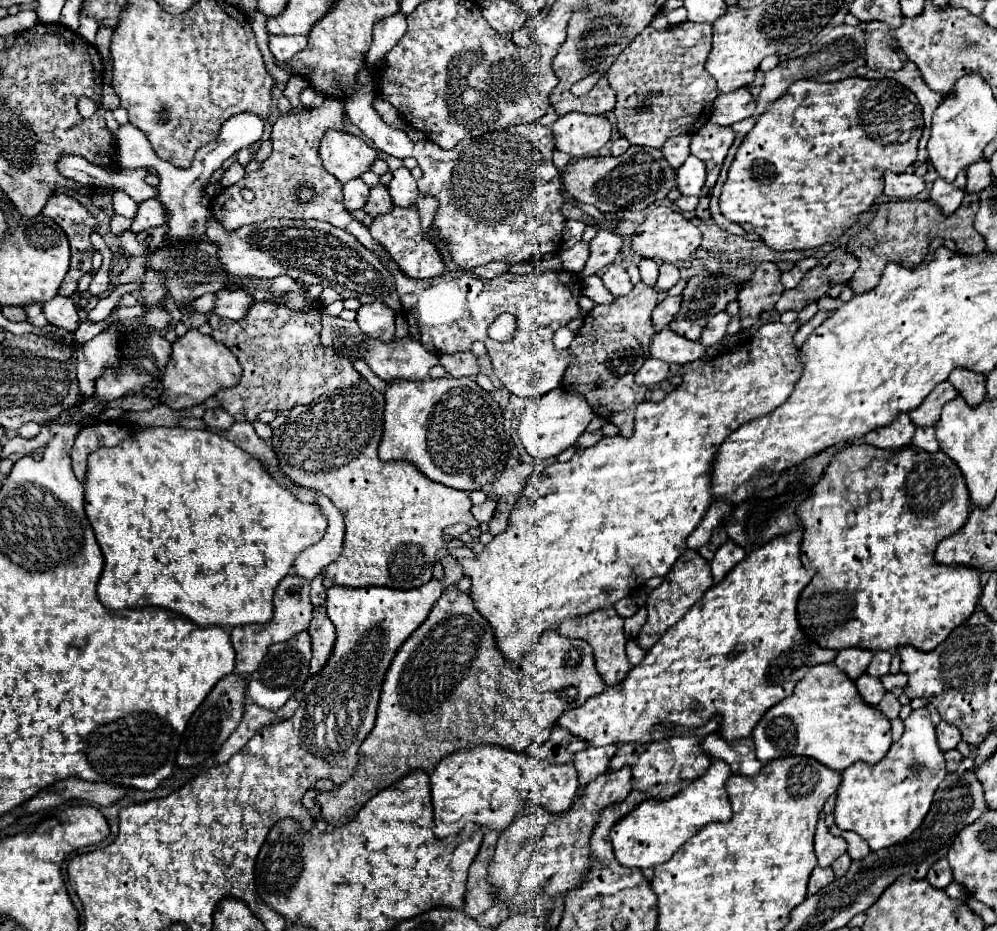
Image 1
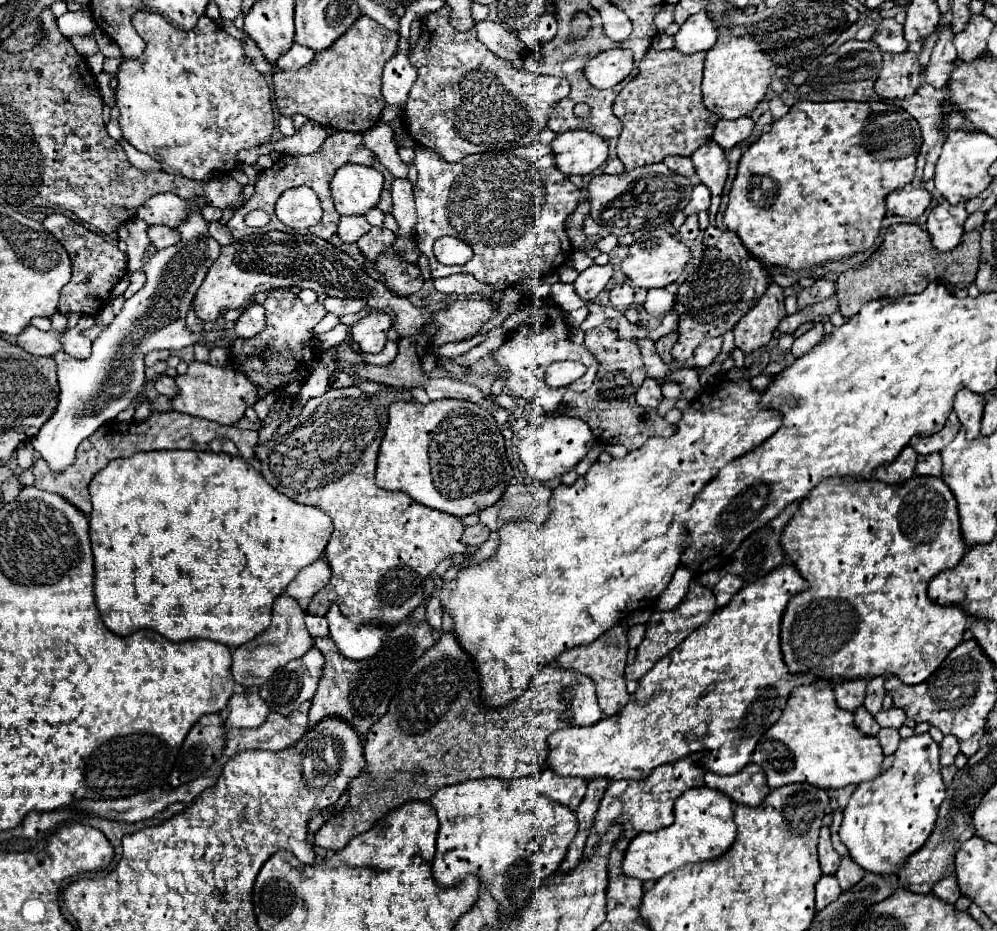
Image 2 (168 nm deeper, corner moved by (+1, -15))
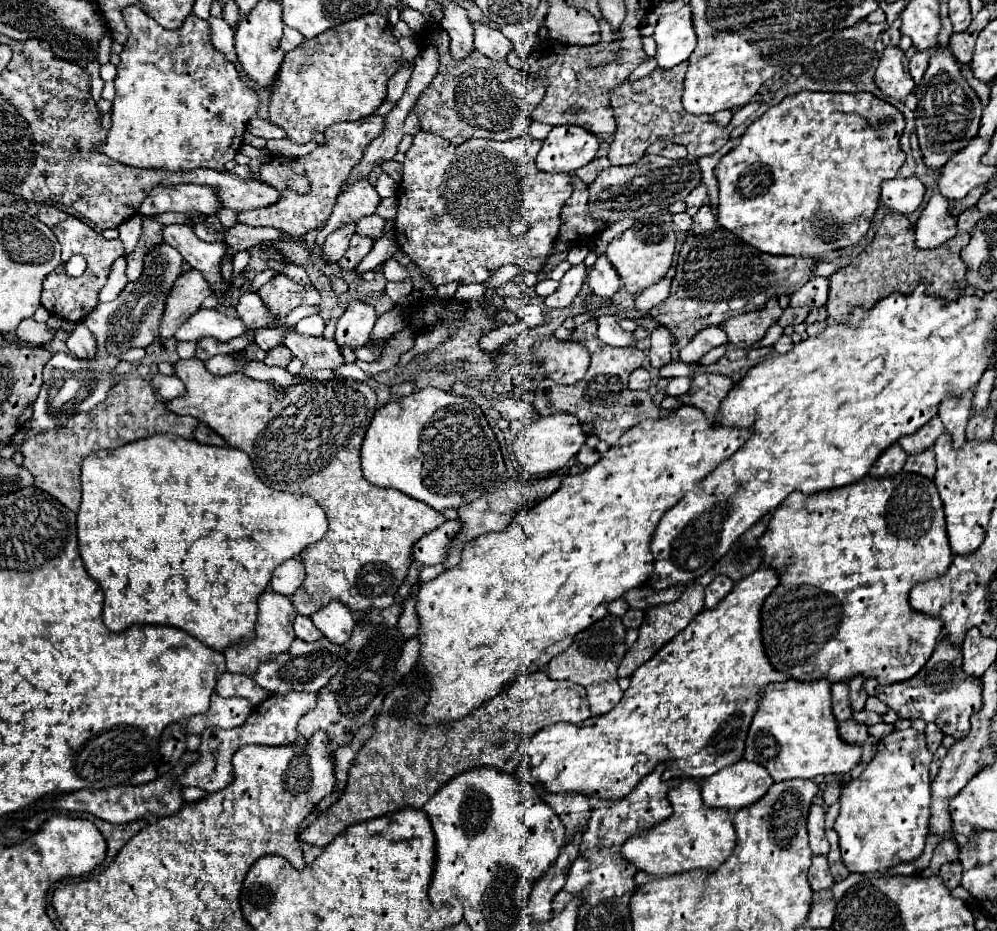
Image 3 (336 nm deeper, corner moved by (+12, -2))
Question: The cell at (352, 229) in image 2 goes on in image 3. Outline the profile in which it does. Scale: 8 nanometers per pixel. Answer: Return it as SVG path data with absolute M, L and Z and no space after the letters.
M350 223L350 225L340 227L340 229L336 229L334 233L328 235L328 239L322 247L322 259L326 263L338 263L344 257L344 251L348 249L348 241L350 241L354 229L356 229L356 225Z

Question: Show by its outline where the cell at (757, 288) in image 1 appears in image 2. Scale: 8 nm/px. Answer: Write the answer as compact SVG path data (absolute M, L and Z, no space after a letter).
M771 284L759 302L733 328L735 346L745 354L765 346L773 338L773 332L785 314L781 286Z

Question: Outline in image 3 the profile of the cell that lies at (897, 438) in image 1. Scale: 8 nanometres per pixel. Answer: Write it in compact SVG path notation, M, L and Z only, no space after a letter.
M894 443L892 447L888 447L888 451L884 451L884 455L880 455L880 459L876 459L876 463L870 469L870 475L872 477L892 477L902 471L906 457L908 457L906 451L900 449L898 443Z

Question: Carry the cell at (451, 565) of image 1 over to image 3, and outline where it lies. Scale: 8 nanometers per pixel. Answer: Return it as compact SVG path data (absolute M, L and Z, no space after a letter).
M408 597L406 603L404 603L404 611L398 619L398 629L400 629L400 635L404 635L404 641L412 639L418 631L418 617L416 617L416 599L414 597Z

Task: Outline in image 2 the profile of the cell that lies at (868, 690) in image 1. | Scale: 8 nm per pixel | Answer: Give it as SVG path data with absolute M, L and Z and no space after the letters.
M861 706L861 708L855 710L855 724L867 736L875 736L879 732L879 724L875 724L873 714L869 714L865 706Z

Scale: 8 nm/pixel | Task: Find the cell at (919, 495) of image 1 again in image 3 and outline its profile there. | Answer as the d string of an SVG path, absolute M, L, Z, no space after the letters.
M898 473L894 477L884 477L884 479L874 479L874 477L864 477L858 483L840 487L840 489L830 489L830 491L820 491L814 495L804 495L800 491L788 495L788 499L774 511L766 533L760 537L760 549L762 549L762 561L764 565L768 565L770 569L774 569L778 573L780 585L776 591L772 591L760 611L760 625L762 625L762 643L764 643L764 651L768 655L770 665L776 671L782 671L786 675L790 675L792 679L798 681L816 681L816 679L826 679L830 683L838 683L838 681L848 681L850 677L874 677L876 681L880 681L882 685L890 685L890 683L900 683L906 679L912 679L922 667L924 663L930 659L940 635L942 635L942 621L936 617L928 617L924 613L912 611L910 603L908 603L908 595L910 589L916 583L928 581L928 579L938 579L940 575L944 575L944 571L948 571L954 555L950 551L948 545L948 537L946 537L946 521L944 521L944 511L942 511L942 501L938 497L938 489L934 485L934 481L916 475L916 473Z

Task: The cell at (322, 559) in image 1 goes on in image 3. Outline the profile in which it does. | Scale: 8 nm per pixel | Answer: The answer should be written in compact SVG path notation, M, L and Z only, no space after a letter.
M290 559L290 561L284 561L272 575L272 581L270 581L270 587L276 591L276 593L282 593L286 597L290 597L304 581L304 565L298 561L298 559Z

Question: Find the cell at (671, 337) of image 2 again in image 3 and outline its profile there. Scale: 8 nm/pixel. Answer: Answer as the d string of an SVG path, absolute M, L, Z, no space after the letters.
M656 327L652 333L650 333L650 341L652 341L652 347L650 347L650 353L648 353L648 359L650 359L650 365L660 369L664 365L670 363L670 349L672 349L672 335L670 331L666 331L664 327Z

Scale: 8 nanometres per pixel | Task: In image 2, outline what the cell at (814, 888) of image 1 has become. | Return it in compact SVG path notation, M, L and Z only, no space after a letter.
M821 876L821 880L817 882L817 896L815 896L815 908L821 910L827 904L831 904L837 896L841 894L841 888L837 884L835 876Z

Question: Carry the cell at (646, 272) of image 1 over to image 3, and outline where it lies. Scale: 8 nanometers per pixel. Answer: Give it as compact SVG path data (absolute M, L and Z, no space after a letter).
M662 279L660 283L654 283L652 287L644 289L638 297L636 297L636 309L638 311L648 311L654 305L662 303L666 297L670 295L670 279Z

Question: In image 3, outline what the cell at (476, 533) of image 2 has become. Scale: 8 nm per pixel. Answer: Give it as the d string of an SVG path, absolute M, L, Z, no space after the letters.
M446 521L442 527L424 535L412 549L414 563L422 565L444 563L448 555L448 545L452 541L452 535L456 535L456 531L460 531L460 521Z

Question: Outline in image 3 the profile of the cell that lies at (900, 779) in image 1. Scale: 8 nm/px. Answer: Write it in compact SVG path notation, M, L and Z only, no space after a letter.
M906 729L906 731L892 731L878 743L878 753L862 771L862 775L850 785L842 789L840 795L840 815L834 823L836 833L840 835L840 851L842 861L850 873L886 873L890 867L900 863L910 863L918 859L924 851L926 835L928 835L928 821L930 821L930 763L932 753L926 749L924 735Z

